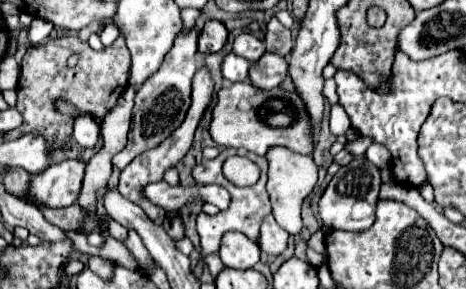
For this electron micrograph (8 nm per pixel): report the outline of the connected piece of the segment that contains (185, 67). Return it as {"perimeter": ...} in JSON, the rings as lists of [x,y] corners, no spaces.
{"perimeter":[[[197,27],[191,31],[183,31],[175,37],[173,47],[165,55],[163,65],[155,75],[151,75],[141,89],[135,95],[135,107],[133,107],[133,117],[131,117],[131,131],[129,131],[129,141],[123,151],[119,151],[113,157],[113,165],[119,169],[125,169],[139,153],[157,147],[161,141],[165,141],[185,119],[185,113],[191,105],[191,79],[197,71],[195,55],[197,55]]]}

